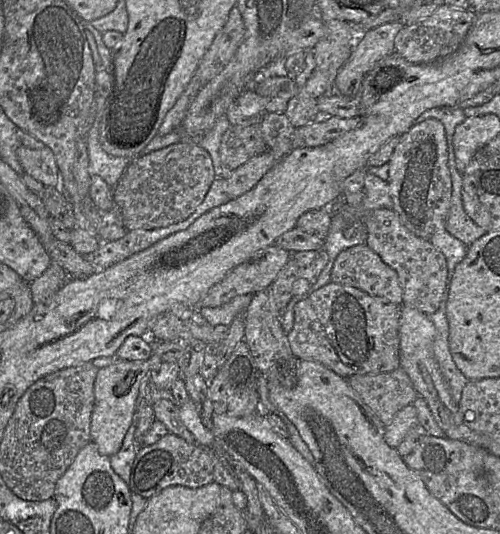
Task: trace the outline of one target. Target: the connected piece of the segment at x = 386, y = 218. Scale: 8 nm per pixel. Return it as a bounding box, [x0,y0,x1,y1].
[362,209,447,316]

